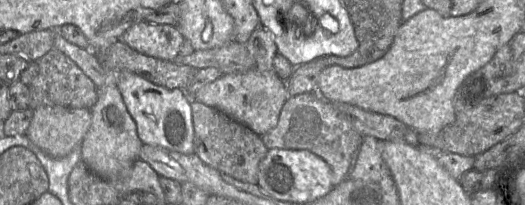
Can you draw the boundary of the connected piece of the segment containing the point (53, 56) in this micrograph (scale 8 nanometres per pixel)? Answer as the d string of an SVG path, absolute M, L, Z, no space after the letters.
M53 48L36 60L39 72L28 85L31 95L29 108L35 110L38 106L65 106L70 108L91 109L97 102L98 93L91 78L67 55Z

